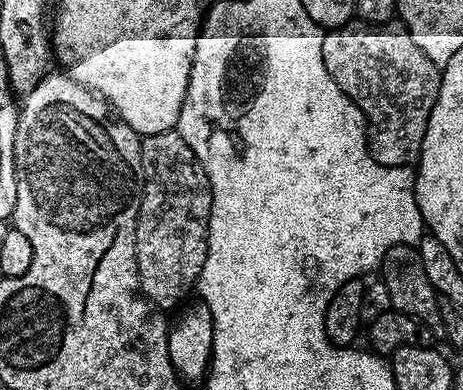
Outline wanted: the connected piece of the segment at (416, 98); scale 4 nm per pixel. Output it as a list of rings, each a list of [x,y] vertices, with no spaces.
[[[349,24],[329,30],[320,39],[322,44],[322,60],[326,64],[326,72],[358,104],[364,117],[364,125],[368,127],[368,151],[372,159],[383,166],[412,166],[419,159],[422,140],[426,136],[426,124],[430,120],[430,112],[434,108],[434,100],[438,100],[441,67],[436,66],[414,44],[414,36],[403,28],[377,28],[367,24]]]

